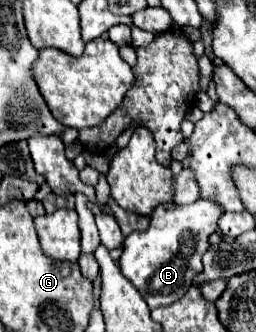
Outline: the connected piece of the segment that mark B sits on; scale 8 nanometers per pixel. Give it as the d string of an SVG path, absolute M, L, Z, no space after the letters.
M198 199L192 205L160 205L152 213L148 231L132 233L124 239L120 269L140 291L150 309L170 305L188 291L192 277L202 271L200 259L208 249L208 237L216 231L222 213L222 207L208 199Z

